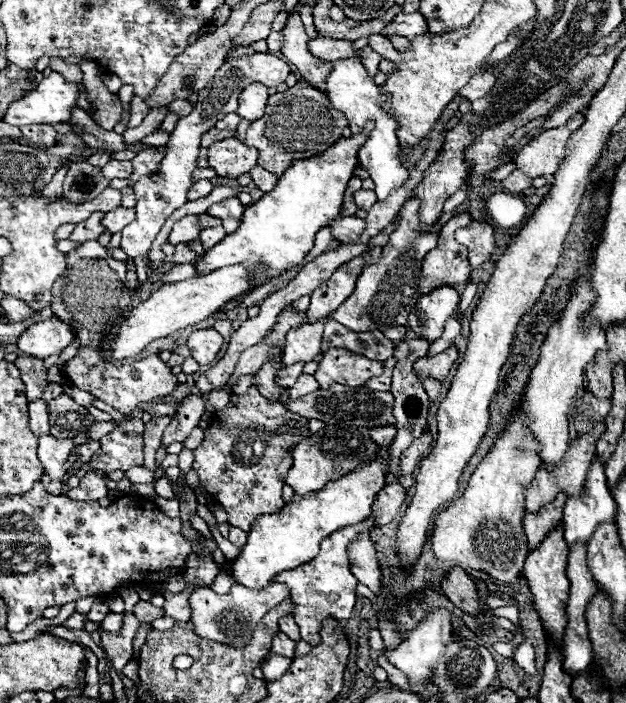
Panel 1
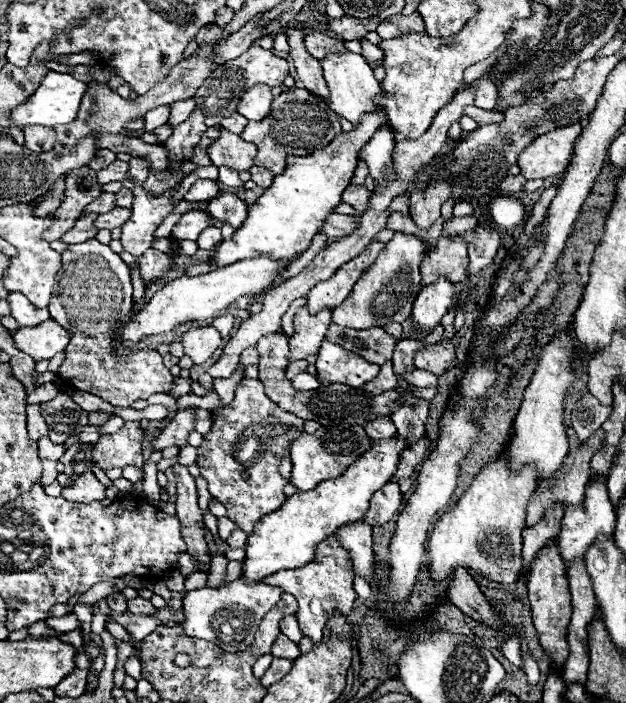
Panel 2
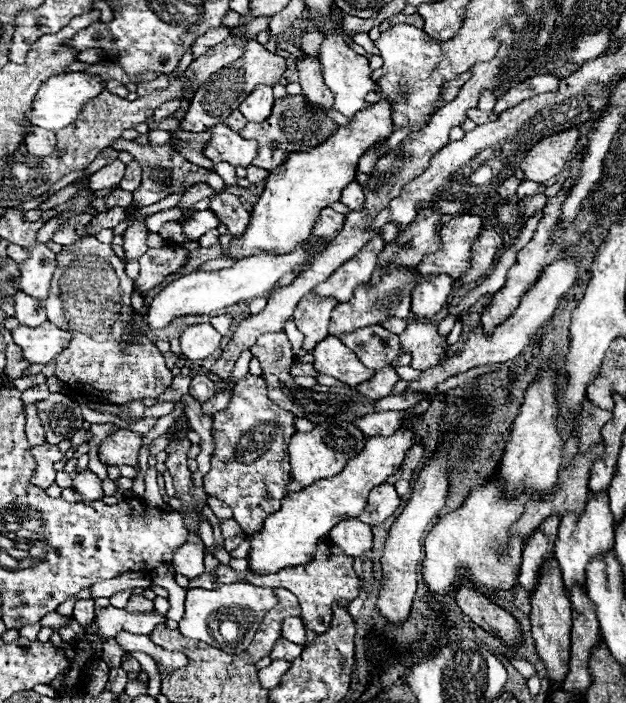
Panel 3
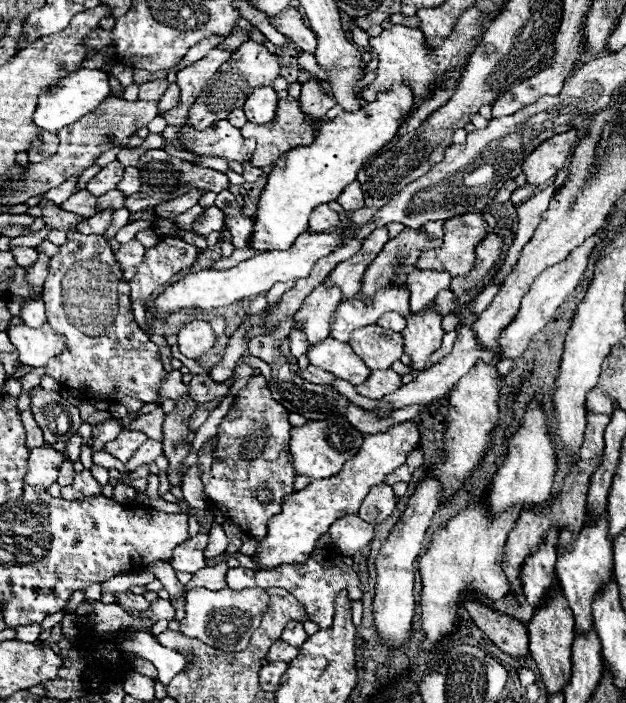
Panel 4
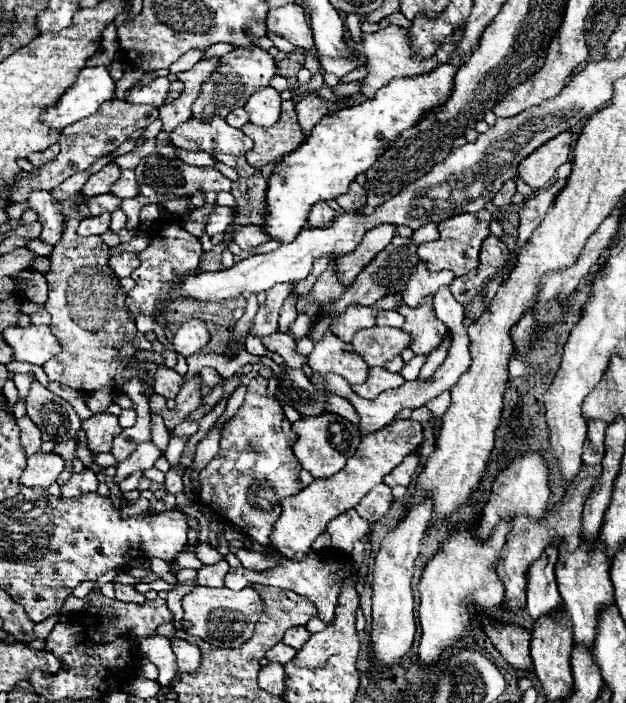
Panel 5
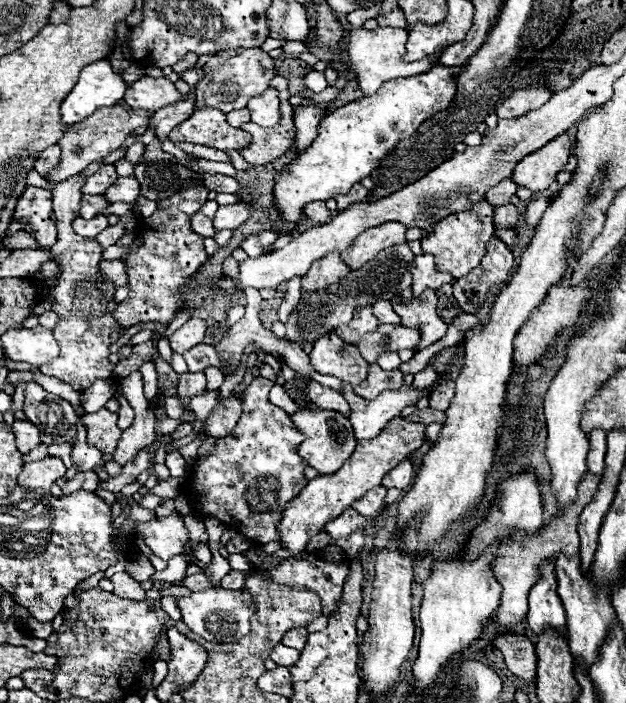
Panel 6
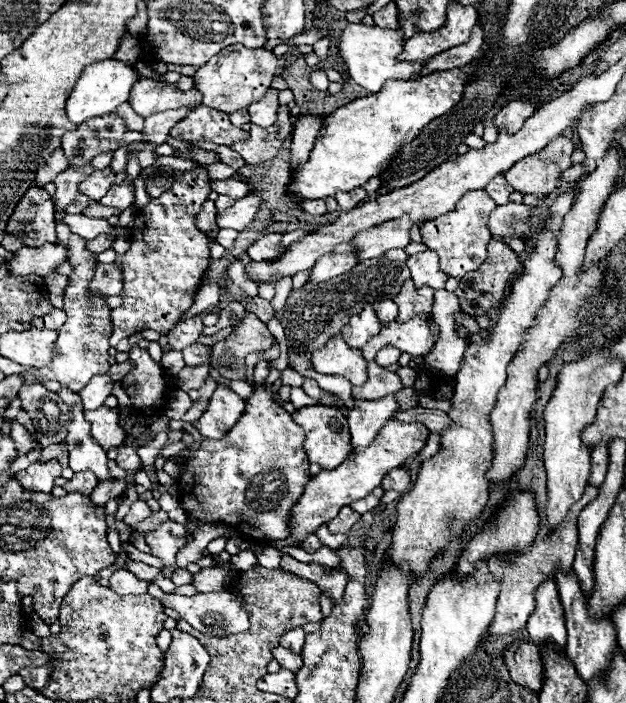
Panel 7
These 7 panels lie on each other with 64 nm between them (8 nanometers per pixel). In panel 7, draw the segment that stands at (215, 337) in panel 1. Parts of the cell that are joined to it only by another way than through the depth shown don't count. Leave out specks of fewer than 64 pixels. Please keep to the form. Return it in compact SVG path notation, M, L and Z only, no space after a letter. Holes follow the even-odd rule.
M192 316L192 318L186 318L186 320L178 322L168 332L168 340L170 340L172 350L182 352L184 348L192 346L202 336L202 332L204 332L204 324L202 324L200 316Z

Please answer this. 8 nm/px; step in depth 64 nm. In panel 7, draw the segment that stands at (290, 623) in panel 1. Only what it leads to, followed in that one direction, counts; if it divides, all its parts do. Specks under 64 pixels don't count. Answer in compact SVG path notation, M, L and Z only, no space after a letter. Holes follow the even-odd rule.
M296 628L296 630L292 630L292 632L286 632L286 634L282 636L280 644L282 644L282 646L288 646L288 650L292 648L292 652L298 652L298 654L300 654L300 650L302 650L302 646L304 646L304 638L306 638L306 632L304 632L302 628Z

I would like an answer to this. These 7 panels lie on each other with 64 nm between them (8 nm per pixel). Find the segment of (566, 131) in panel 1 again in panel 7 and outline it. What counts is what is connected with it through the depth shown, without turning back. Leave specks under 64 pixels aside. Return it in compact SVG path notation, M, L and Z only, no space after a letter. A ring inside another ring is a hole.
M560 136L552 140L544 150L516 162L508 172L504 172L504 178L516 192L544 196L546 192L556 190L560 172L572 166L570 164L572 152L574 142L566 136Z

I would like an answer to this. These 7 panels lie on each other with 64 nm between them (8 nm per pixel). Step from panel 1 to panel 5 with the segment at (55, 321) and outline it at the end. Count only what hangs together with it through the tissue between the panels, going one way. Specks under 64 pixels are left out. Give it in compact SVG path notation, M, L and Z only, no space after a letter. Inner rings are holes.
M14 326L2 332L4 340L14 348L14 360L42 366L54 358L62 346L50 332L50 326Z

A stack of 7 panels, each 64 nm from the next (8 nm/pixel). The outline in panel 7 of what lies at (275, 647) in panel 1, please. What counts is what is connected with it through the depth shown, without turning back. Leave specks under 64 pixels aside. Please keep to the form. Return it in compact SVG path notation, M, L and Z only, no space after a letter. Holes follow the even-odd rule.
M278 646L278 648L272 650L272 656L274 656L274 660L276 660L282 668L286 668L286 670L290 670L290 672L298 672L298 670L300 670L300 664L302 664L300 654L296 654L296 652L288 650L288 648Z

